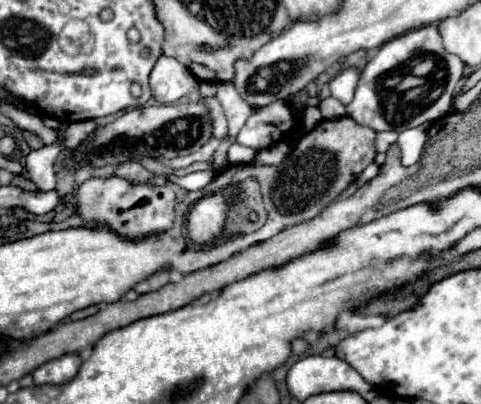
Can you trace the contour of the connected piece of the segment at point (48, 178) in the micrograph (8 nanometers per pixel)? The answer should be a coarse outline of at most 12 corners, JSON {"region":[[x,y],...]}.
{"region":[[62,141],[30,151],[28,177],[40,191],[56,187],[54,159]]}

